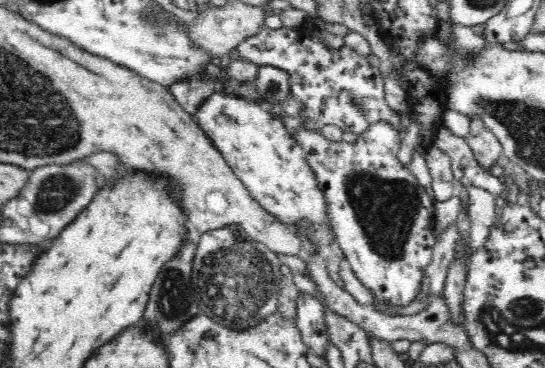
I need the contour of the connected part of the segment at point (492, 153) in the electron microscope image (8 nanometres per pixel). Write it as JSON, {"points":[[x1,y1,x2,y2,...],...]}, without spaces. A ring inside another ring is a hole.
{"points":[[479,117,470,119,470,133,465,139,486,171,492,164,496,164,497,159,503,153,502,142,484,127]]}

